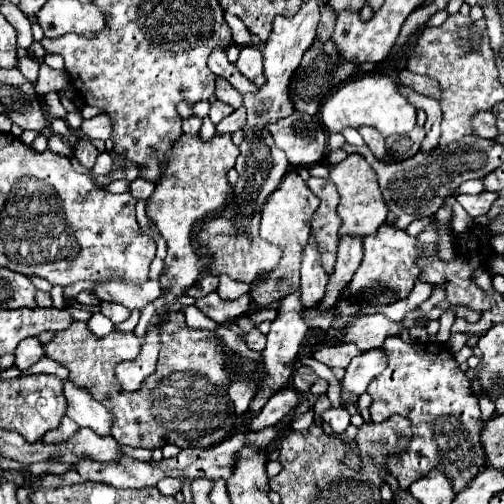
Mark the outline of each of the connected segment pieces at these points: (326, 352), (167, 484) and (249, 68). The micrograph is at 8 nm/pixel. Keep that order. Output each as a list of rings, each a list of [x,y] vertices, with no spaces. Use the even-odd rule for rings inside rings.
[[[337,343],[337,345],[315,351],[313,359],[325,363],[327,367],[343,367],[345,369],[349,365],[349,361],[361,353],[365,353],[365,351],[361,351],[355,343]]]
[[[161,479],[157,483],[157,489],[161,491],[161,495],[175,495],[181,491],[181,481],[177,479]]]
[[[241,47],[241,55],[239,55],[235,65],[241,71],[241,75],[245,75],[257,87],[261,87],[265,83],[263,55],[261,55],[261,51],[257,47]]]

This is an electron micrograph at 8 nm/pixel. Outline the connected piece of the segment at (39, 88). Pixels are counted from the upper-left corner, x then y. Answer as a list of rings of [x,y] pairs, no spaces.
[[[45,63],[41,65],[35,92],[41,97],[51,91],[60,91],[70,84],[70,78],[66,71],[55,71],[47,67]]]

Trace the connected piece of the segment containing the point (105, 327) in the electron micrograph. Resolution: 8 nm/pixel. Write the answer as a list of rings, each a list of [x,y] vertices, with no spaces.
[[[101,312],[94,313],[87,322],[88,328],[98,337],[104,337],[112,331],[113,323]]]

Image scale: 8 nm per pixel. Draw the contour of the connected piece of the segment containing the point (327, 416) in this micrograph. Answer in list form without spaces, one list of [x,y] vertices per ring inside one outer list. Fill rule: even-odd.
[[[333,407],[329,411],[325,411],[321,417],[323,417],[325,423],[331,425],[331,429],[335,433],[343,433],[349,425],[349,419],[351,419],[351,415],[345,409],[333,409]]]

